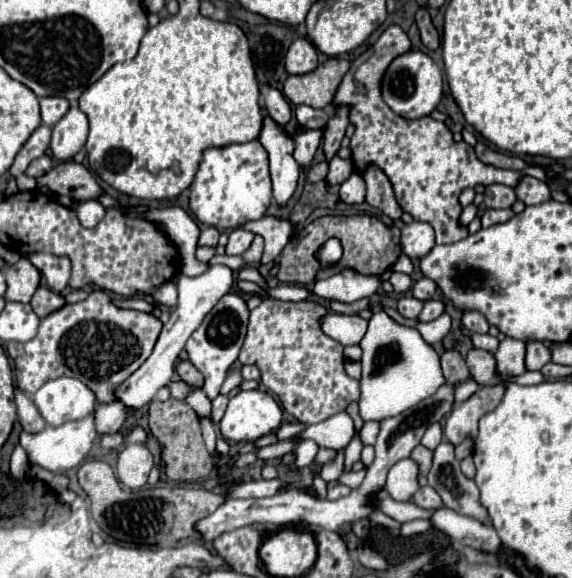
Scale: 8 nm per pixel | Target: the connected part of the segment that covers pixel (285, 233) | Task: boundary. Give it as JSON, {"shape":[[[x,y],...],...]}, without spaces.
{"shape":[[[263,216],[259,220],[253,220],[249,224],[243,224],[243,228],[255,234],[261,234],[265,238],[265,250],[263,250],[261,264],[275,262],[291,236],[291,222],[279,220],[273,216]]]}

